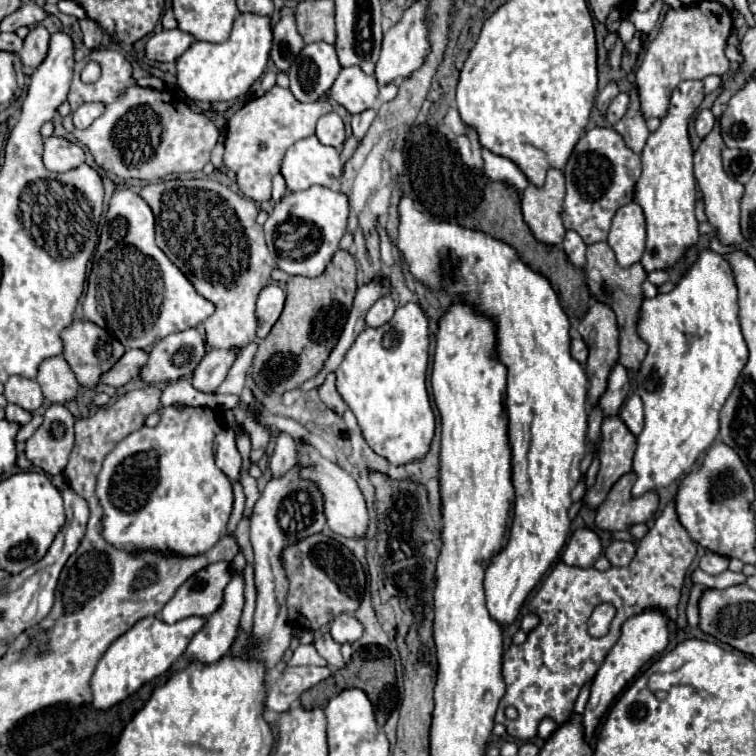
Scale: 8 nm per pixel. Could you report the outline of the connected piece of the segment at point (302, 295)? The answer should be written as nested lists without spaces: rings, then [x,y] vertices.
[[[337,251],[319,277],[291,277],[287,281],[283,315],[271,329],[271,335],[259,343],[255,355],[253,381],[263,393],[283,395],[285,391],[301,387],[307,379],[315,377],[321,371],[325,359],[333,351],[343,331],[355,291],[357,267],[353,255],[347,251]]]

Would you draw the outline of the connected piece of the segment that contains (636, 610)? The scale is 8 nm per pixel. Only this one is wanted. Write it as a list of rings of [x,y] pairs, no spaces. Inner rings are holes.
[[[669,501],[665,511],[655,519],[649,533],[639,541],[637,553],[627,567],[611,567],[607,571],[597,571],[595,567],[581,569],[581,567],[569,567],[563,561],[559,561],[553,567],[553,571],[547,575],[547,579],[543,581],[541,589],[535,593],[535,597],[531,599],[531,605],[529,605],[529,611],[539,615],[539,619],[541,619],[539,627],[527,635],[527,641],[523,645],[511,645],[503,655],[501,673],[503,673],[503,681],[505,681],[507,691],[499,703],[495,721],[503,723],[507,727],[507,735],[513,739],[533,739],[537,735],[539,721],[547,719],[547,717],[553,719],[557,725],[563,725],[573,711],[573,705],[575,705],[575,699],[577,699],[581,687],[591,683],[591,679],[597,673],[597,669],[601,667],[607,651],[617,643],[617,639],[621,635],[621,625],[629,617],[639,615],[647,609],[659,609],[671,621],[671,637],[673,637],[675,627],[677,627],[677,605],[679,605],[679,597],[681,597],[681,587],[685,581],[685,573],[687,573],[691,561],[695,559],[695,553],[697,553],[695,543],[691,541],[689,533],[679,523],[673,501]],[[599,603],[615,605],[617,615],[611,623],[609,633],[601,639],[595,639],[587,633],[587,619],[591,617],[593,609]],[[509,705],[513,705],[519,711],[519,717],[515,721],[509,721],[503,715],[505,707],[509,707]]]

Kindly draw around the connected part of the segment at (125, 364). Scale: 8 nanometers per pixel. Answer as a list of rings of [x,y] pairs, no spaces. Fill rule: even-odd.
[[[141,349],[125,351],[125,355],[115,363],[115,367],[111,367],[111,371],[105,371],[101,375],[101,383],[111,385],[111,387],[125,385],[129,379],[139,375],[139,371],[147,363],[147,359],[149,359],[149,355]]]

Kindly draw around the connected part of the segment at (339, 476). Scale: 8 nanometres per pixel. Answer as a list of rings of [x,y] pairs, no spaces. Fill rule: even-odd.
[[[309,443],[297,445],[297,461],[301,467],[301,477],[315,481],[325,497],[325,517],[327,517],[327,525],[331,527],[331,531],[343,537],[357,537],[357,539],[365,537],[367,525],[369,525],[369,513],[367,513],[365,497],[359,491],[359,485],[355,483],[355,479],[347,471],[343,471],[339,465],[321,457],[319,451]]]

